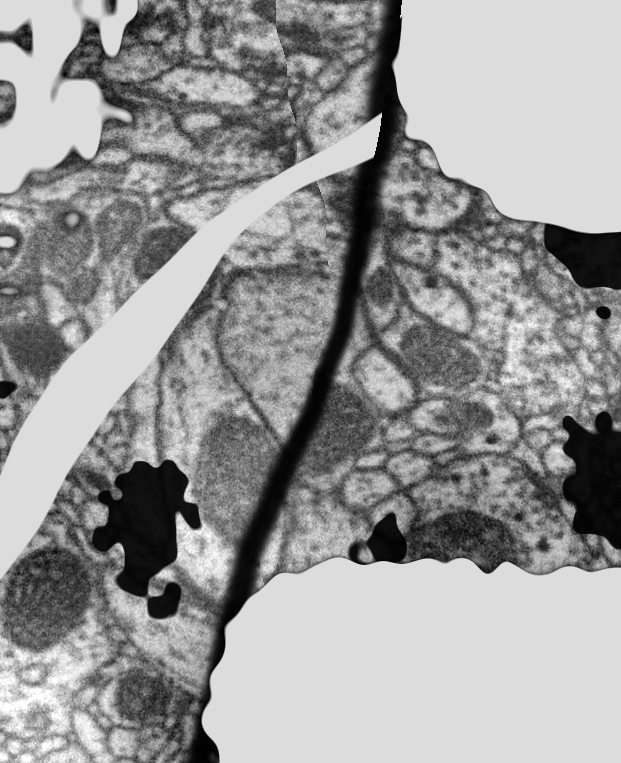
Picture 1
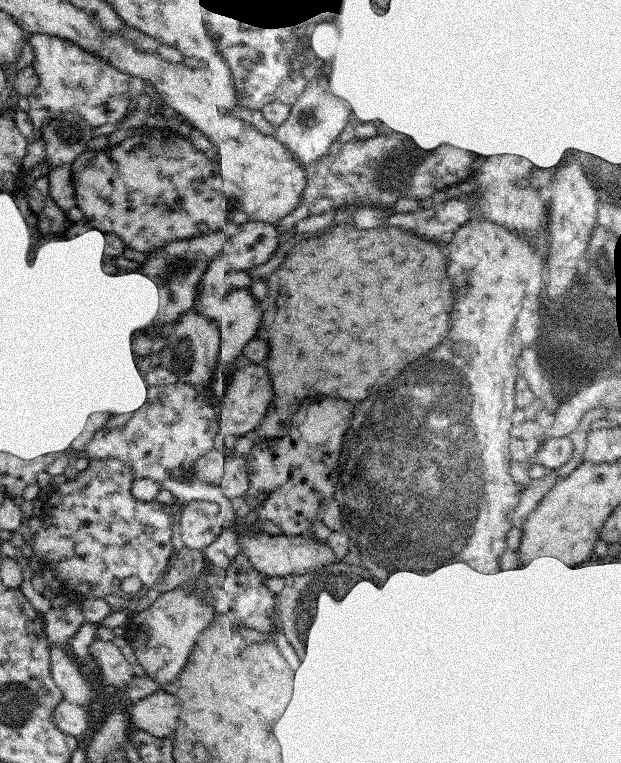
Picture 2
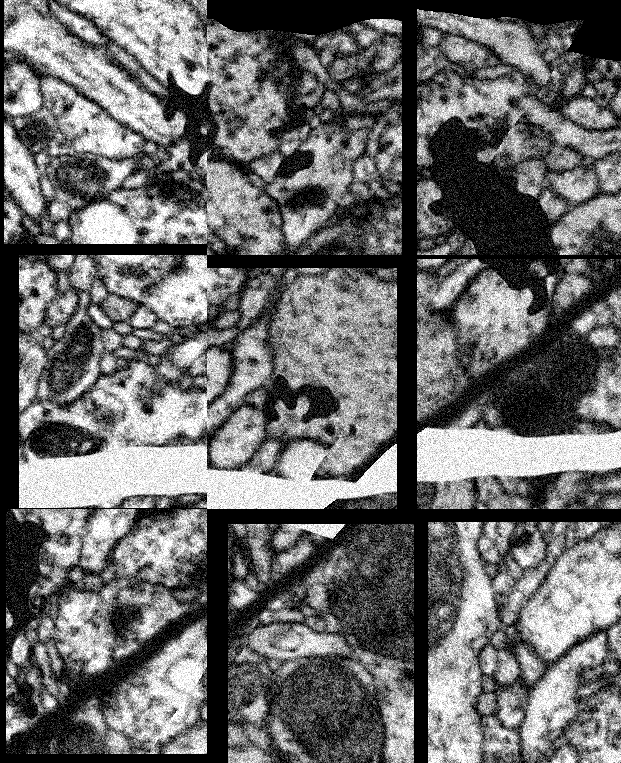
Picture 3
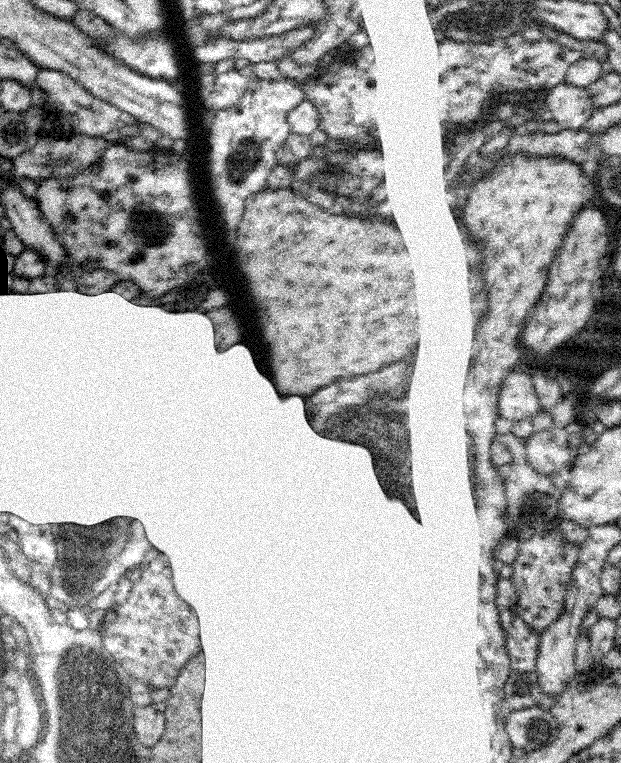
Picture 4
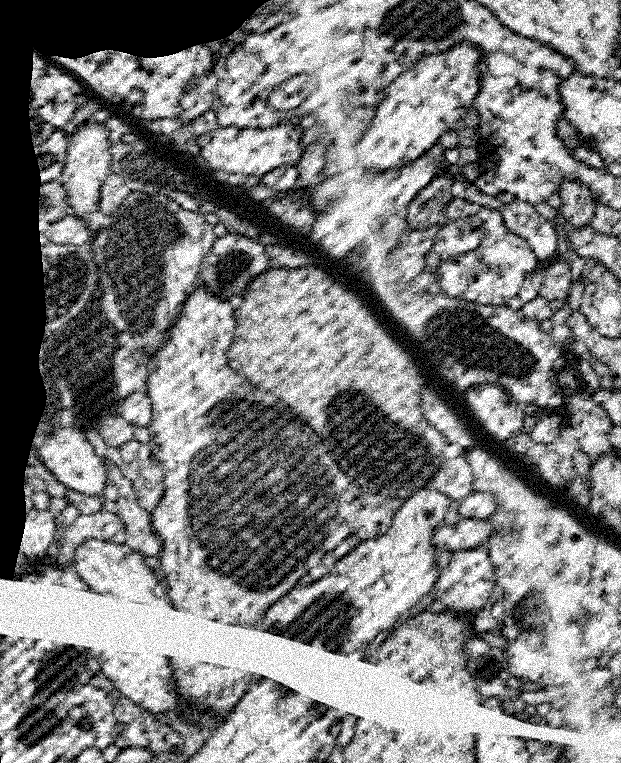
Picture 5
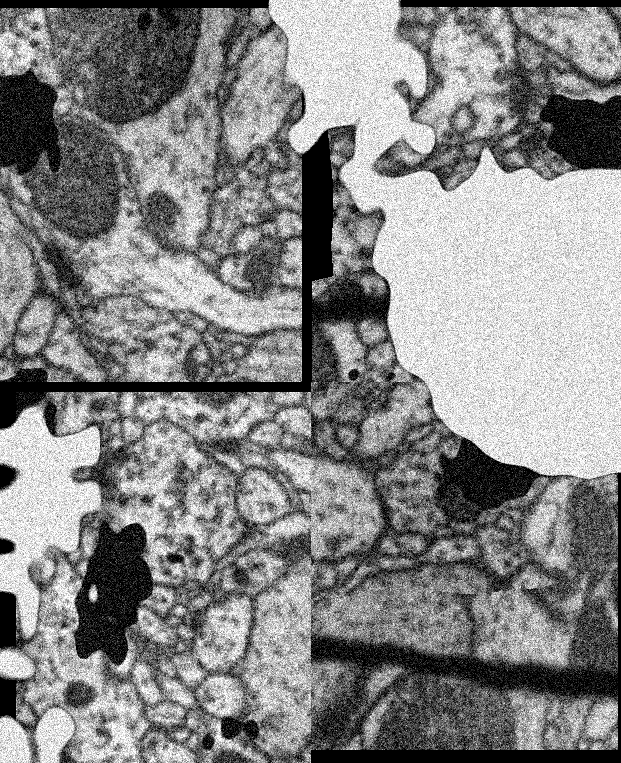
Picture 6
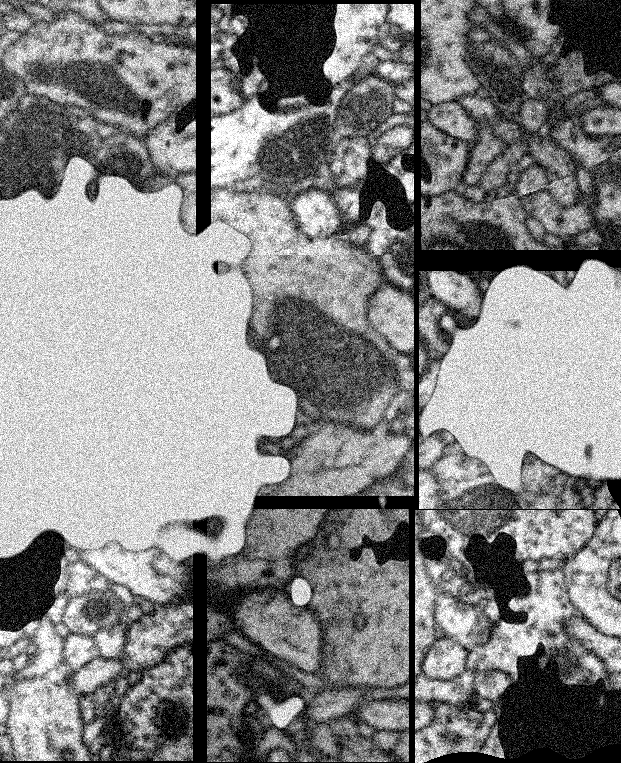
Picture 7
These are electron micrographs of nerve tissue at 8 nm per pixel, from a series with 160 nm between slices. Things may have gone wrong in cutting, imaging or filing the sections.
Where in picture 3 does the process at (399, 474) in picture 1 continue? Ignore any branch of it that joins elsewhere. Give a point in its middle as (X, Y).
(284, 641)

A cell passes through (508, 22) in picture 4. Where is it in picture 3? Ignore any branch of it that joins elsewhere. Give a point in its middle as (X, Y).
(583, 112)

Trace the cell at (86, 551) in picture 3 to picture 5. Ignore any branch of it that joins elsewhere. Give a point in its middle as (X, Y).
(494, 416)

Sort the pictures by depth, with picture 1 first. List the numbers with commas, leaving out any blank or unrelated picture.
1, 7, 5, 6, 2, 3, 4

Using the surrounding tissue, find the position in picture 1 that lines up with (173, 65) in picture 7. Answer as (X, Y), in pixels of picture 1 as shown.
(250, 144)

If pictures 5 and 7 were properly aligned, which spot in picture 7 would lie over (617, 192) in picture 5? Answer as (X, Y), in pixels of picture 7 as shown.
(555, 84)

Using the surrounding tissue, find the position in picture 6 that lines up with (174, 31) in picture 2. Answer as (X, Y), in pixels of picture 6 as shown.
(549, 28)

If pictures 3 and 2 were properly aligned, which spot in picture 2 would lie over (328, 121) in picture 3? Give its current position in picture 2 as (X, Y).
(320, 72)

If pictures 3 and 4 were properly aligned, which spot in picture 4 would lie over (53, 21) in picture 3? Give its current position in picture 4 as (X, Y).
(45, 10)

